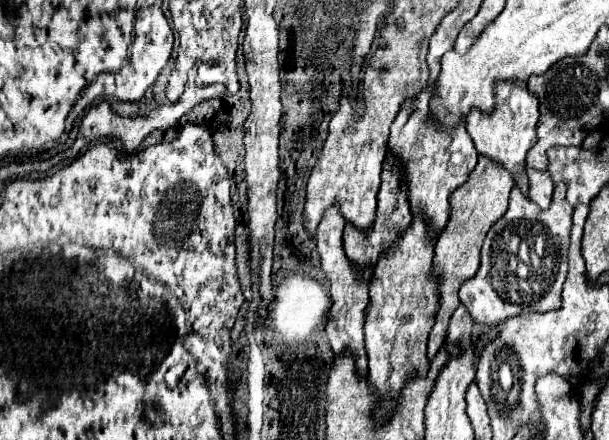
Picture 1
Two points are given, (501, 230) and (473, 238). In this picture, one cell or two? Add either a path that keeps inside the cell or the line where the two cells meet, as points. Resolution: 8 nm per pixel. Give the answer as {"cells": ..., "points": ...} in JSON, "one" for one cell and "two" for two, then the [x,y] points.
{"cells":"two","points":[[469,278],[473,278],[479,269],[480,251],[485,238],[491,226],[505,215],[511,192]]}

